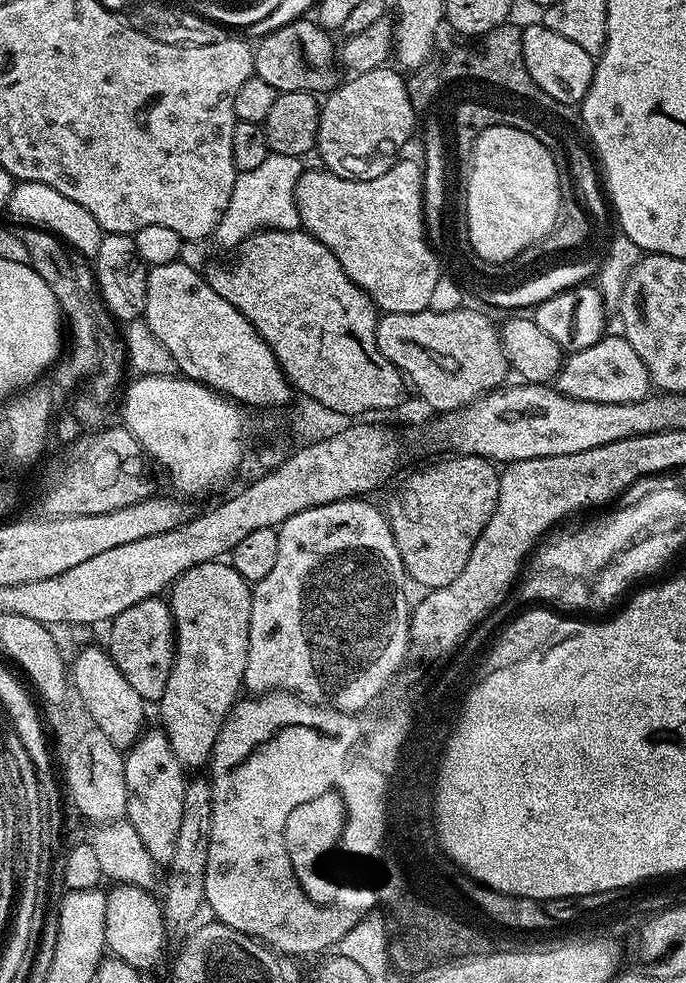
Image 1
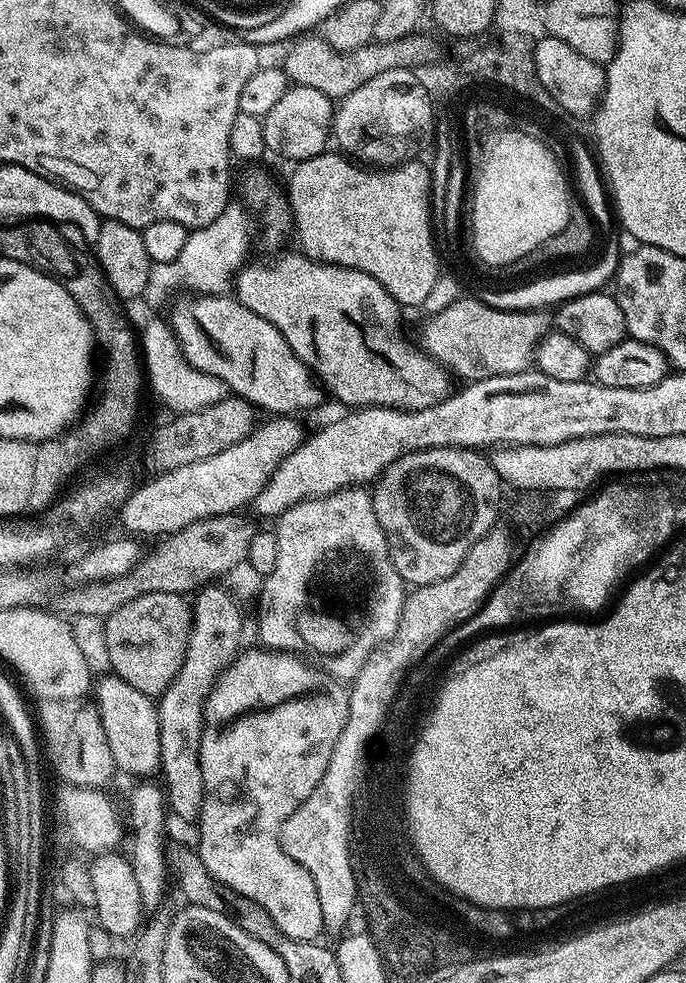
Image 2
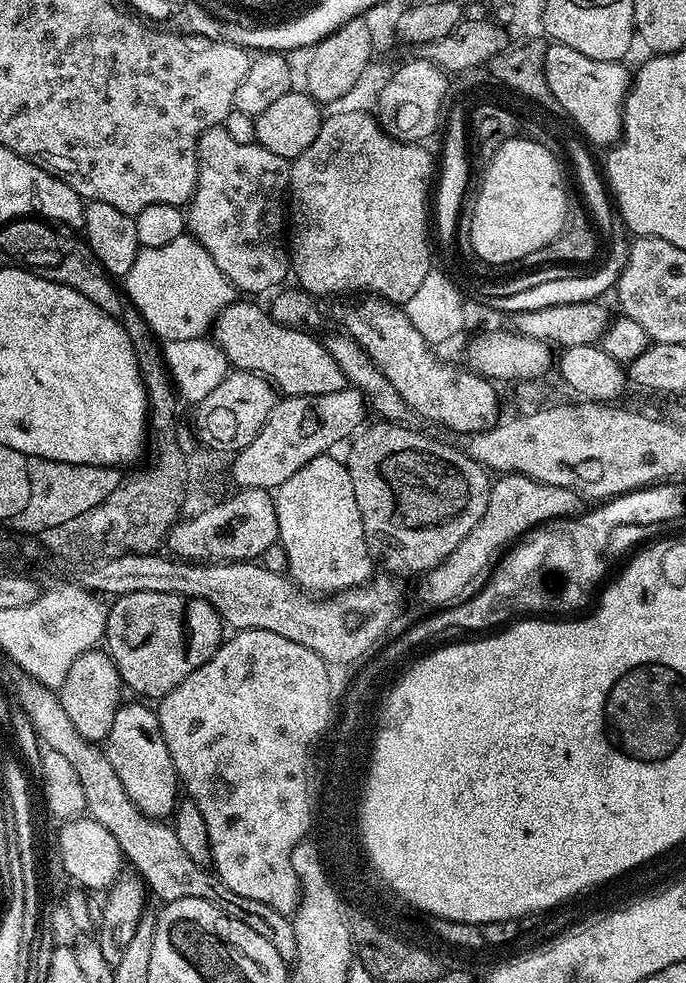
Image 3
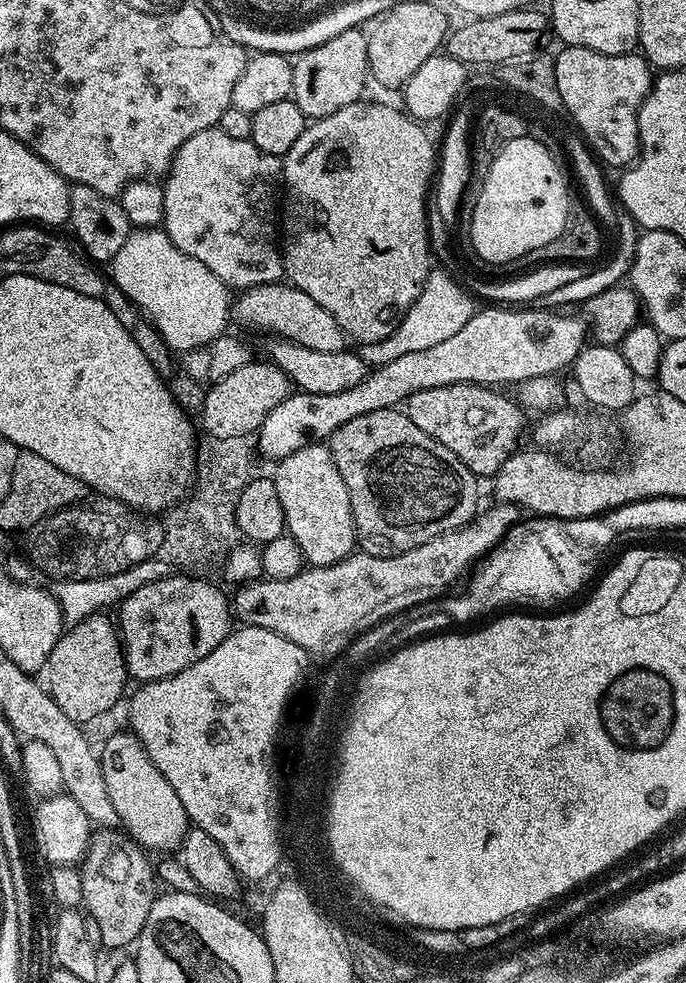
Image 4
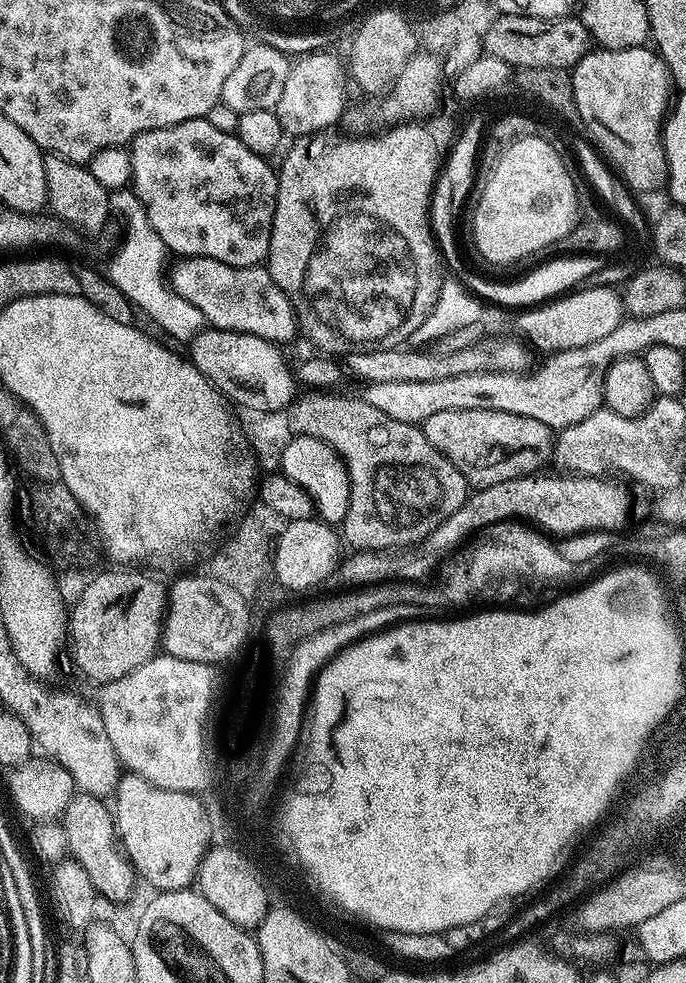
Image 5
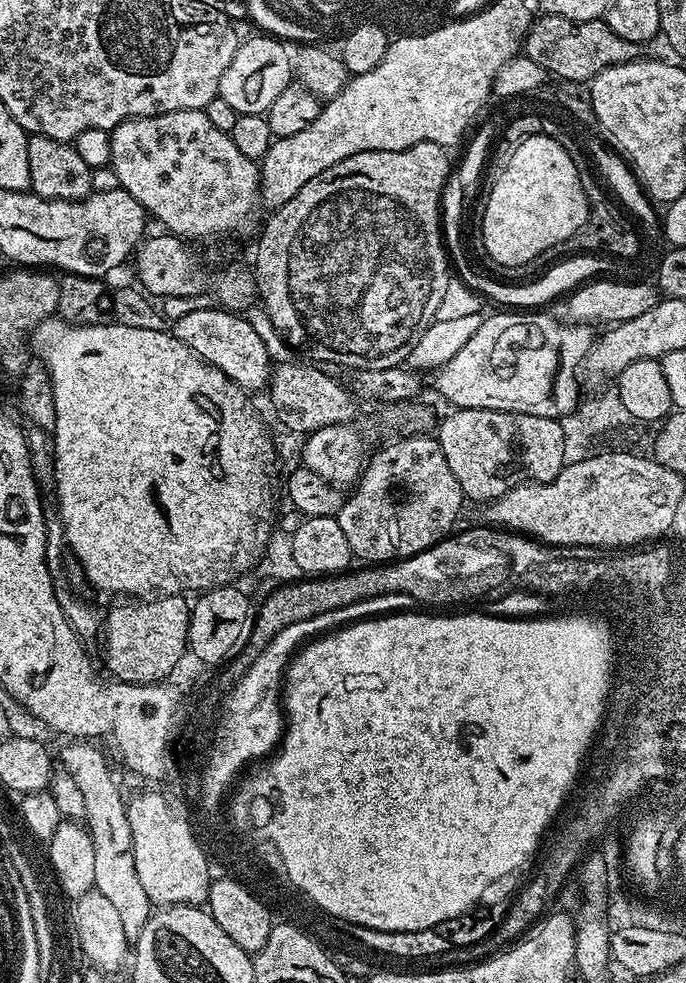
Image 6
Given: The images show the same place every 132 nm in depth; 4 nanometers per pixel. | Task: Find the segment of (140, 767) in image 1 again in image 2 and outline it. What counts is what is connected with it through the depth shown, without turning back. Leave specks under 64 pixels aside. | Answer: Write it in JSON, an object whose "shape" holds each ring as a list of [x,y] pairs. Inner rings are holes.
{"shape":[[[140,782],[132,792],[128,804],[132,814],[132,824],[136,828],[132,840],[130,859],[134,878],[138,881],[138,898],[141,909],[145,913],[153,914],[161,911],[164,900],[164,891],[170,888],[170,869],[166,861],[164,844],[164,812],[166,816],[166,797],[159,783]]]}

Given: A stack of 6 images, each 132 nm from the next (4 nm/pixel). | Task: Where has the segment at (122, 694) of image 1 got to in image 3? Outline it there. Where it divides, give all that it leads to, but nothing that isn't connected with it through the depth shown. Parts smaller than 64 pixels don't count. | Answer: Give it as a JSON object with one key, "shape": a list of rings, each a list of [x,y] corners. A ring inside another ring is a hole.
{"shape":[[[121,703],[114,714],[114,726],[110,726],[103,750],[108,755],[110,766],[114,766],[114,774],[118,774],[122,781],[126,794],[130,794],[130,802],[134,802],[142,814],[168,818],[176,811],[178,803],[176,764],[170,758],[170,750],[160,733],[159,715],[153,709],[151,712],[147,703],[136,703],[140,704]]]}

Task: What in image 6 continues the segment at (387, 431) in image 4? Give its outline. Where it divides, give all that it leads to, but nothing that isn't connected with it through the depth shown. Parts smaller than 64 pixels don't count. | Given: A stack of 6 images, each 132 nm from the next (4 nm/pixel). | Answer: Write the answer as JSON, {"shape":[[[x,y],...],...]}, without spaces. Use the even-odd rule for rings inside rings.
{"shape":[[[277,363],[273,367],[270,393],[272,392],[272,404],[276,407],[277,418],[290,431],[301,432],[301,434],[316,432],[322,424],[349,423],[355,417],[352,415],[356,412],[357,404],[349,389],[343,383],[340,385],[330,373],[323,372],[323,370],[328,370],[317,366],[315,363],[307,363]],[[421,434],[393,440],[393,444],[377,447],[369,455],[355,485],[356,493],[345,499],[338,517],[353,557],[360,562],[405,560],[433,548],[453,535],[460,507],[466,504],[462,486],[458,486],[446,454],[442,454],[439,439]]]}

